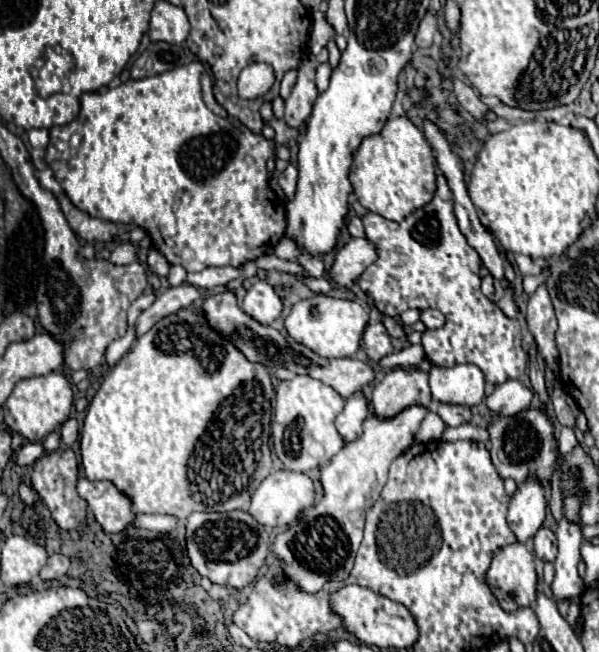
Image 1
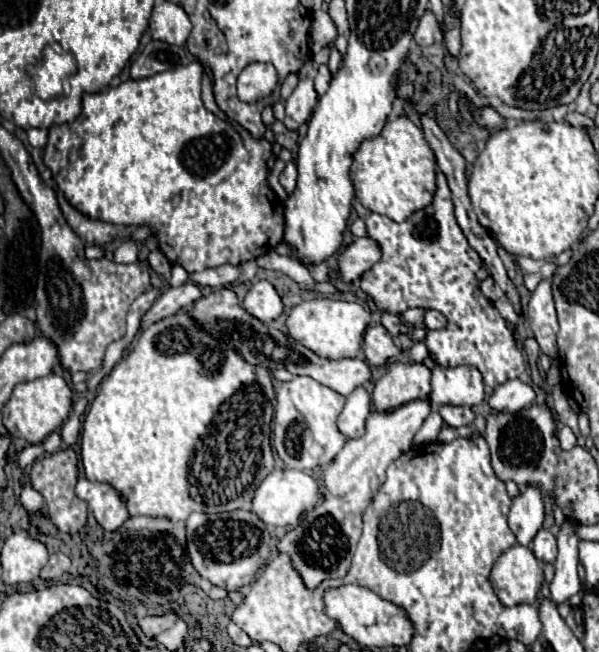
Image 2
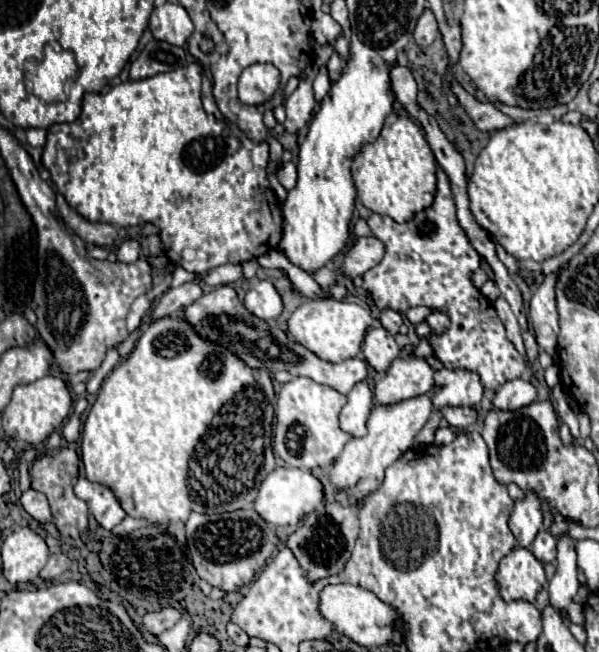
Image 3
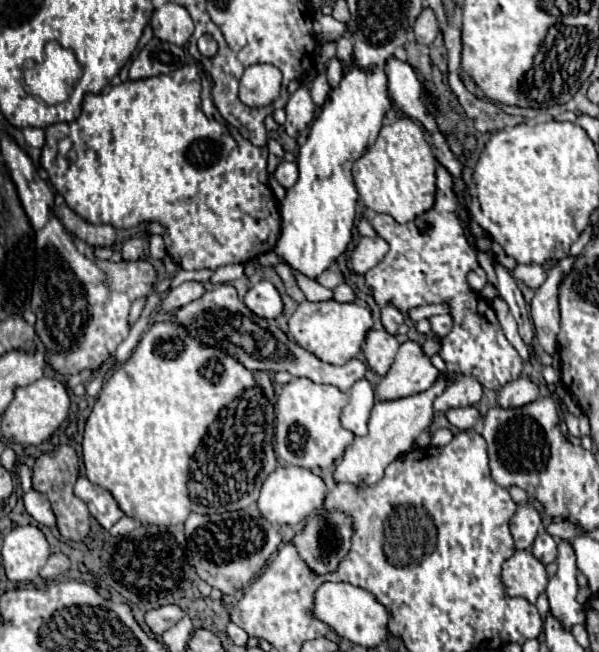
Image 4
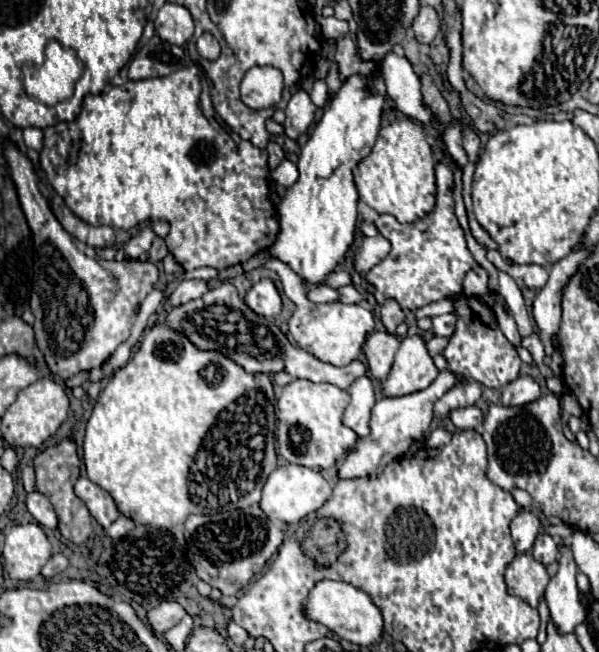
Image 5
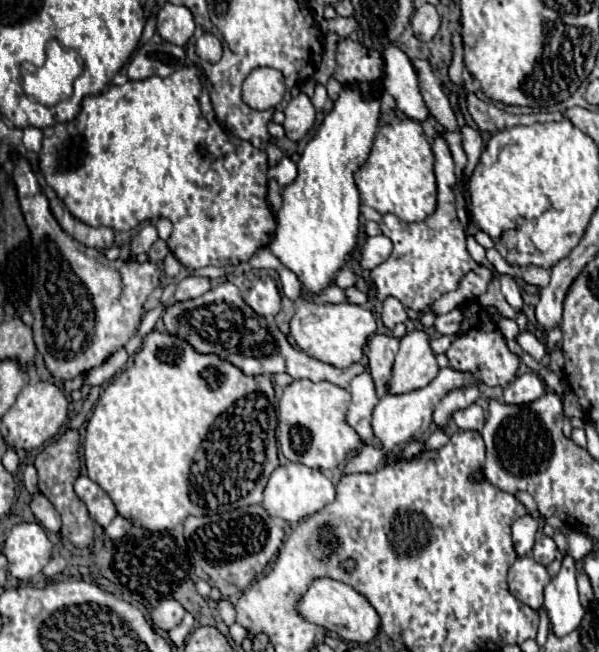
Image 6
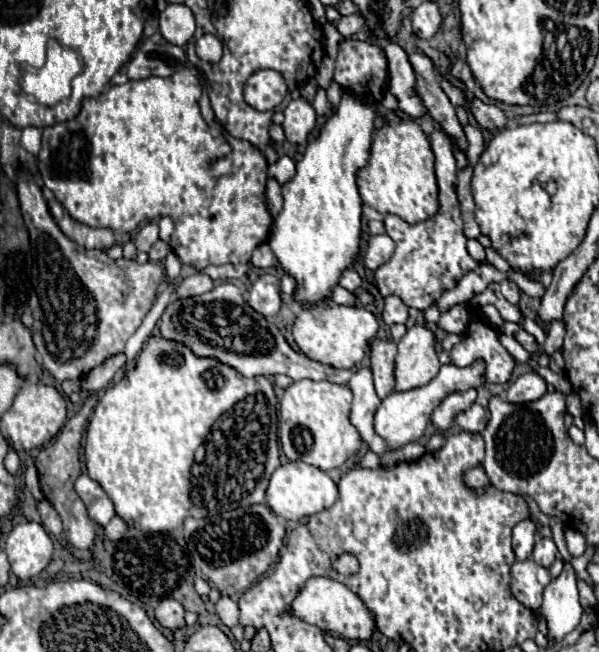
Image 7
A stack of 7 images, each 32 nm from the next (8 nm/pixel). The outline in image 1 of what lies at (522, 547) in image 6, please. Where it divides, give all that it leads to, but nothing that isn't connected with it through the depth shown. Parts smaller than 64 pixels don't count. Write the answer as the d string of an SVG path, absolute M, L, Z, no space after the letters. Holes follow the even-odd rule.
M528 478L522 486L518 486L518 492L512 496L508 508L508 526L516 534L518 542L526 544L530 538L534 538L544 522L544 514L544 486L538 480Z

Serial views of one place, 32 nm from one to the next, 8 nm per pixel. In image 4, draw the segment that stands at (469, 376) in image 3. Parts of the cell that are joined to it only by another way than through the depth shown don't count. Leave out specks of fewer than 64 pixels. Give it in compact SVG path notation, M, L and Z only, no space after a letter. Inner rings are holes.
M446 374L452 378L452 384L444 390L442 396L434 400L434 412L444 414L448 408L474 406L482 398L482 386L476 378L464 374Z

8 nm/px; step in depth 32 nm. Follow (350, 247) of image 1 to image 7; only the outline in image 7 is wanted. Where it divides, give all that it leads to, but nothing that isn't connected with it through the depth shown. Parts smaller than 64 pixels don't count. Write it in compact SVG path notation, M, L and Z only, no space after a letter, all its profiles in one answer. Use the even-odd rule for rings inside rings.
M386 234L374 236L370 238L368 248L364 252L364 266L370 270L376 270L392 258L392 252L394 252L394 240L390 236Z

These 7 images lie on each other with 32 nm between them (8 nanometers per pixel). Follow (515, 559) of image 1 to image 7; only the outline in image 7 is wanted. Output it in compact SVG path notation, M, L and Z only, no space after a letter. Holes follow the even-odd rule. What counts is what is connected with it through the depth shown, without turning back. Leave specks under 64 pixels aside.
M528 558L524 562L514 562L514 566L510 568L510 576L510 590L516 596L516 600L520 600L526 608L540 608L542 592L552 580L550 572L544 566L536 564L532 558Z

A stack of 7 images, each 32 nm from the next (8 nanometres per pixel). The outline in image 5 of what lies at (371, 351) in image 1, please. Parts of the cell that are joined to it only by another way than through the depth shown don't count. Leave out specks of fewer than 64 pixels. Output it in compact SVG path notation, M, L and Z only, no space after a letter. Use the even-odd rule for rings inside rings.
M374 332L368 336L366 346L364 346L364 354L368 360L368 370L376 380L380 380L380 382L386 380L398 346L400 346L400 340L394 334Z

